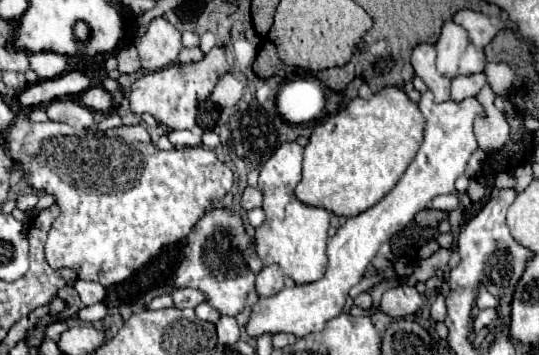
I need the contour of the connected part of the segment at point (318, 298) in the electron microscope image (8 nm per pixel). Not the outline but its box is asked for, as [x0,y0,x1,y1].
[247,90,483,338]

